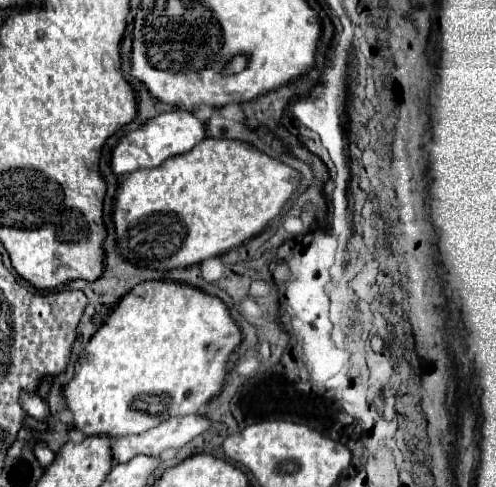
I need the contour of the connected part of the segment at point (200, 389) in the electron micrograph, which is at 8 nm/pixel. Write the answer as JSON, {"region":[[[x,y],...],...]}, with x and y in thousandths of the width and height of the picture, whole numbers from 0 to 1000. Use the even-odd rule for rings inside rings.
{"region":[[[300,575],[288,579],[280,587],[272,587],[260,604],[252,604],[240,624],[232,628],[228,645],[212,657],[212,665],[192,682],[192,690],[179,698],[175,706],[175,727],[167,723],[167,731],[159,735],[159,760],[151,764],[147,780],[135,789],[135,797],[127,801],[131,821],[135,821],[135,838],[147,846],[151,854],[151,879],[171,887],[175,895],[260,895],[260,891],[284,891],[300,879],[321,875],[321,867],[333,867],[341,854],[357,854],[357,850],[393,850],[393,846],[413,846],[421,825],[446,809],[454,776],[458,776],[458,743],[462,731],[482,715],[490,698],[486,674],[478,669],[478,661],[466,653],[458,628],[438,612],[438,608],[421,608],[373,579],[357,579],[357,575]]]}

